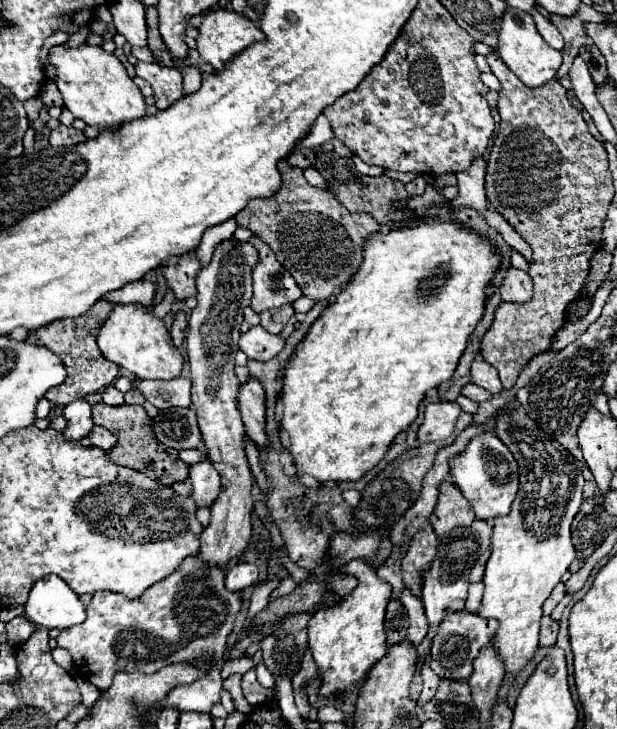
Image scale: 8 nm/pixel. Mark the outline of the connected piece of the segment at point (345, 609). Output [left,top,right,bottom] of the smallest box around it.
[308,559,392,697]

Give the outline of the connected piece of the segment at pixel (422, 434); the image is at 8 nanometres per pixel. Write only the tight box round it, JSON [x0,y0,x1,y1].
[418,403,460,441]

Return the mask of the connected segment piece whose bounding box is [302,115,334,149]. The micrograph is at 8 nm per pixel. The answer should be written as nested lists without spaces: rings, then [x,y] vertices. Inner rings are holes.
[[[320,115],[320,117],[316,119],[316,125],[312,125],[308,137],[302,139],[302,145],[304,145],[306,149],[314,149],[316,145],[322,145],[322,143],[328,141],[328,139],[334,139],[334,131],[332,131],[330,121],[328,121],[324,115]]]

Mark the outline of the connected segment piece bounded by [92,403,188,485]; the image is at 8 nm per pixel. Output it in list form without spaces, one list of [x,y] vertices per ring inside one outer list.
[[[94,405],[92,407],[92,413],[94,413],[94,423],[96,425],[102,425],[106,427],[108,431],[116,433],[118,437],[118,445],[116,449],[108,451],[108,455],[124,465],[124,467],[132,467],[136,471],[142,471],[144,475],[164,483],[164,485],[174,485],[178,481],[184,481],[188,479],[188,465],[184,461],[180,461],[178,457],[178,451],[174,449],[168,449],[168,447],[162,447],[154,433],[152,433],[152,427],[148,425],[148,413],[144,411],[144,407],[140,405],[118,405],[118,407],[110,407],[110,405]]]

